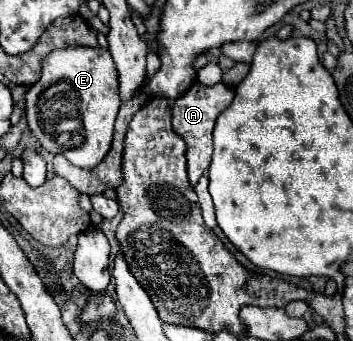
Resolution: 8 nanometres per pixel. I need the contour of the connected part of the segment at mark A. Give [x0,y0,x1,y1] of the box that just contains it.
[173,82,233,186]

